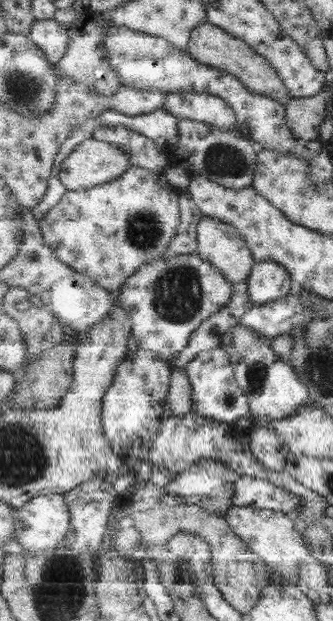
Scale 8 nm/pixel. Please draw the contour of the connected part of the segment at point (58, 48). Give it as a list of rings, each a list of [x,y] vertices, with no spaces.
[[[55,19],[36,20],[32,25],[30,39],[42,48],[52,64],[58,64],[68,52],[70,36],[68,26]]]

